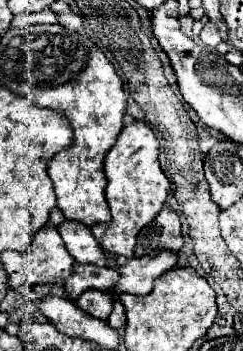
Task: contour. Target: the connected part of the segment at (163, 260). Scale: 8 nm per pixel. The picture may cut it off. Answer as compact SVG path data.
M161 250L155 256L133 256L123 260L117 270L121 272L121 282L113 286L111 292L129 292L129 294L139 294L145 296L153 288L153 280L165 272L177 266L177 254L169 250Z

